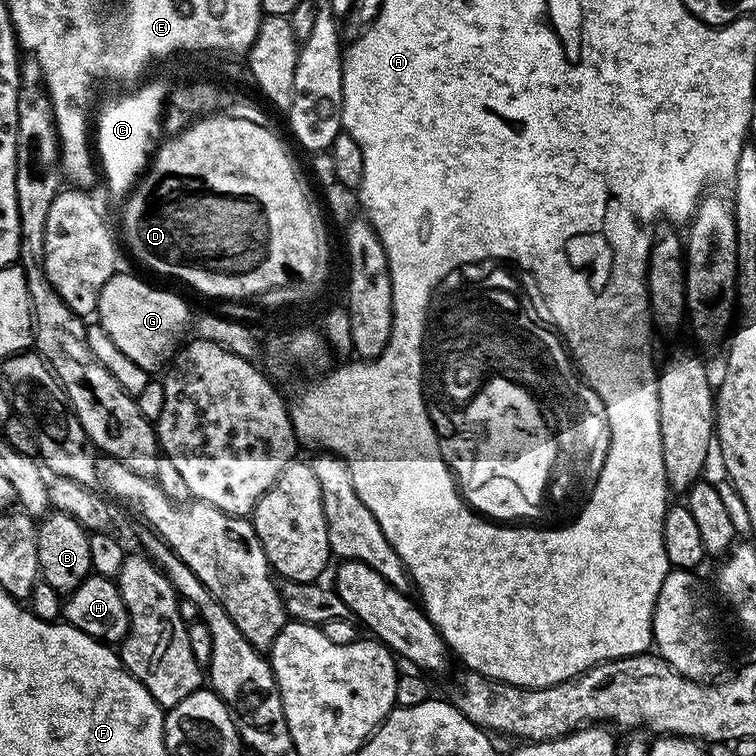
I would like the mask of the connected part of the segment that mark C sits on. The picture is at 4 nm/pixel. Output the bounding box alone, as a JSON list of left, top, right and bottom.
[94,80,170,208]

